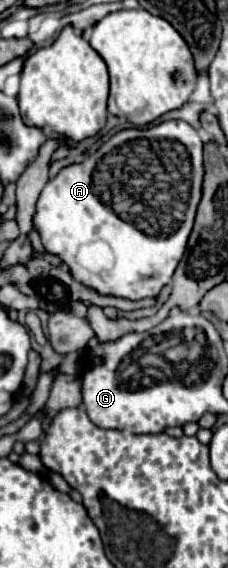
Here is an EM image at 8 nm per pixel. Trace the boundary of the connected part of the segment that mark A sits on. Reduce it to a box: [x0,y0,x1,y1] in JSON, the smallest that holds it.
[33,121,203,301]

